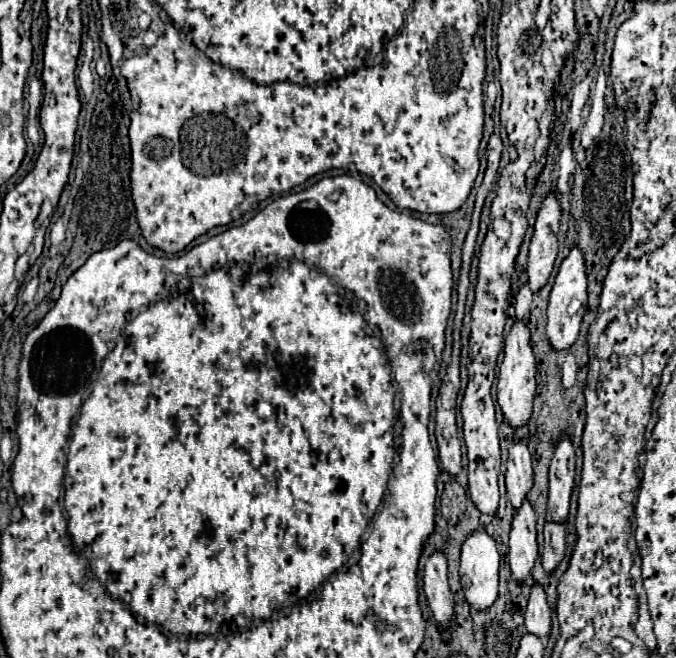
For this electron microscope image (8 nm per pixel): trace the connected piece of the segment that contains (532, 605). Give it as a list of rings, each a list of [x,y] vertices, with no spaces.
[[[534,583],[530,587],[530,597],[528,597],[524,621],[526,621],[528,633],[534,633],[542,639],[548,637],[548,633],[550,633],[550,607],[546,603],[546,595],[544,595],[544,589],[540,583]]]

